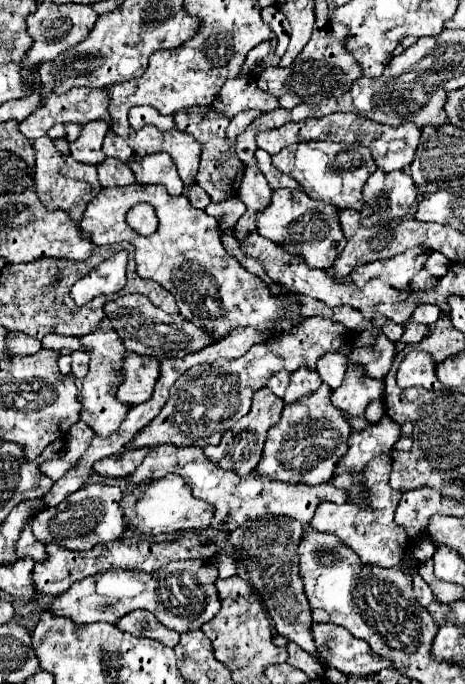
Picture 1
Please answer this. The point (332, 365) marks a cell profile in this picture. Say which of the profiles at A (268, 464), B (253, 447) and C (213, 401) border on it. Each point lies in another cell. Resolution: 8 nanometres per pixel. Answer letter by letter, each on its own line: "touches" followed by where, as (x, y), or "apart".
A: touches (327, 385)
B: apart
C: touches (332, 352)

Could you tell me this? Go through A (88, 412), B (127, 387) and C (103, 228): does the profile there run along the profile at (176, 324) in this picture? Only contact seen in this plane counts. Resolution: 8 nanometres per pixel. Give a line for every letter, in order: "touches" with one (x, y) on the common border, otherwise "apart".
A: touches (121, 339)
B: touches (144, 354)
C: touches (198, 325)

